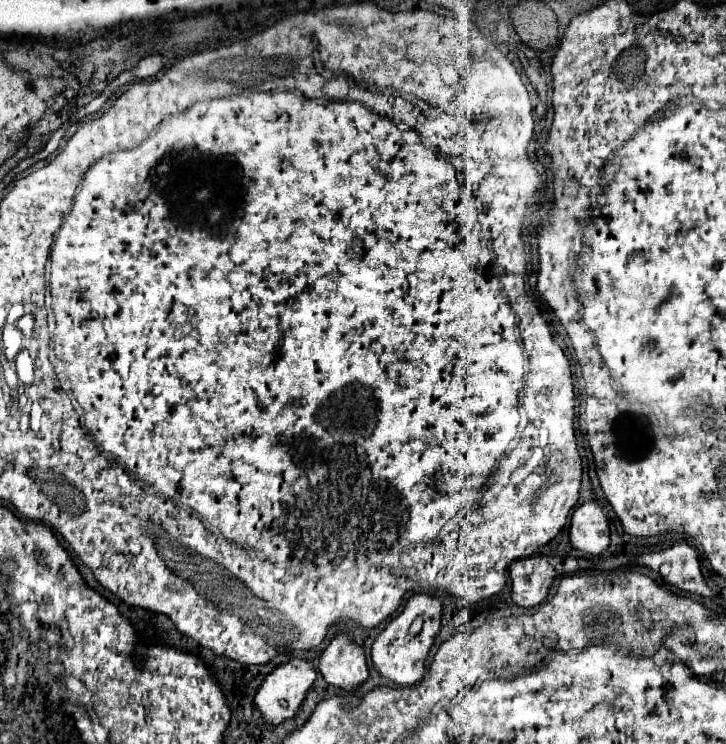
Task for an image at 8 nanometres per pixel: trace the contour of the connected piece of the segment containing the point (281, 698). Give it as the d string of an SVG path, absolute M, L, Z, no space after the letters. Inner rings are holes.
M293 658L289 660L287 664L283 666L277 666L267 678L265 682L261 684L257 696L255 696L255 706L259 708L261 712L261 720L263 724L269 724L269 726L279 726L283 724L285 720L291 720L297 716L299 712L299 706L303 704L305 700L305 694L307 690L311 688L315 680L315 664L307 662L307 660L301 660L301 658Z

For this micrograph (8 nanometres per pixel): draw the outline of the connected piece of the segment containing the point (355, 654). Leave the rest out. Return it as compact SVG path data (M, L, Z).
M339 634L321 654L317 670L325 682L345 692L355 692L369 676L363 648L353 644L347 634Z

